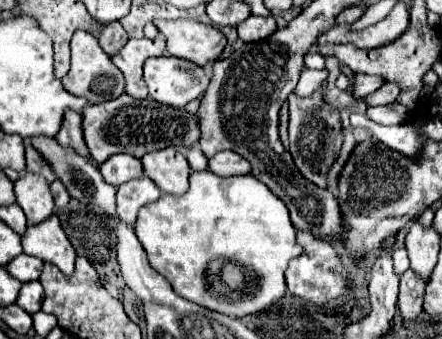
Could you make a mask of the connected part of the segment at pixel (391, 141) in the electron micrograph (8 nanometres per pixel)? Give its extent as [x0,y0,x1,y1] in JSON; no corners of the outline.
[351,113,421,157]

